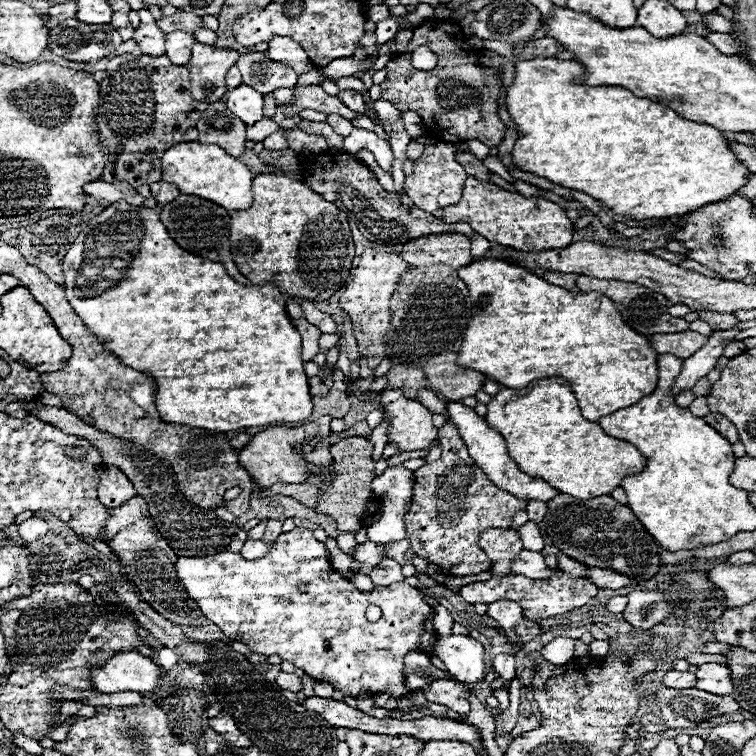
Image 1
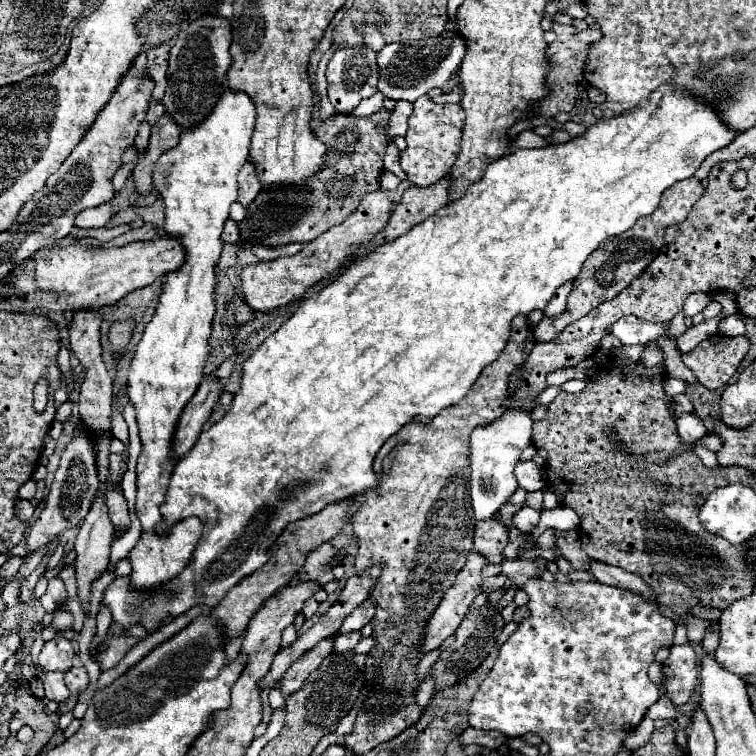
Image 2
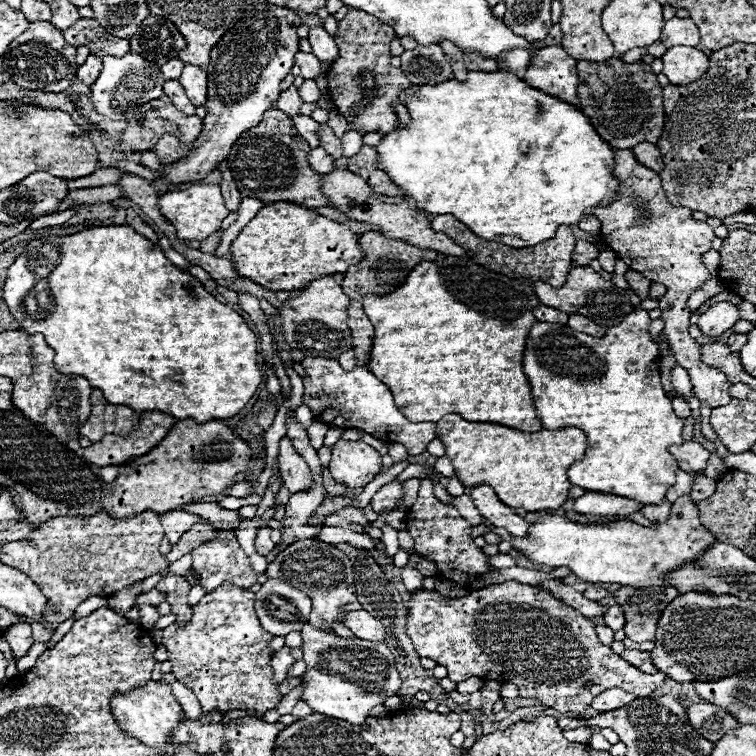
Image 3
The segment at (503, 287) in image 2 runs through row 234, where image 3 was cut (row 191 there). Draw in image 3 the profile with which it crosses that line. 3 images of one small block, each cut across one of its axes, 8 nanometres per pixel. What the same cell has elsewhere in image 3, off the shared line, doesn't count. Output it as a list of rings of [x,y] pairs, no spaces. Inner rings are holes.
[[[468,72],[464,82],[458,80],[450,80],[450,82],[442,82],[436,86],[418,86],[418,92],[414,92],[408,102],[406,102],[406,110],[410,116],[410,122],[406,126],[398,126],[396,130],[392,130],[390,134],[386,134],[382,138],[382,142],[376,146],[378,150],[378,168],[384,170],[388,174],[388,178],[404,190],[406,198],[414,198],[416,206],[420,210],[426,210],[430,214],[452,214],[456,220],[460,220],[462,224],[466,224],[476,236],[484,238],[484,240],[492,240],[492,242],[502,242],[506,246],[512,248],[528,248],[534,244],[540,244],[544,240],[554,238],[558,226],[566,224],[578,224],[580,216],[584,214],[592,214],[592,210],[596,206],[602,206],[606,202],[612,202],[618,196],[618,182],[614,180],[612,168],[614,168],[614,158],[612,158],[612,146],[608,142],[604,142],[596,130],[592,128],[592,124],[588,122],[588,118],[574,106],[548,96],[536,88],[526,86],[522,80],[518,80],[512,74],[506,72]]]

